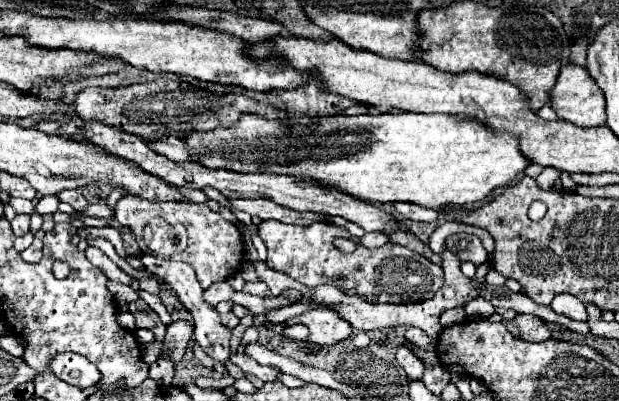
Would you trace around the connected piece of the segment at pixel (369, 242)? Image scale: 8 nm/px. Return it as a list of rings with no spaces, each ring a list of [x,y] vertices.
[[[369,232],[361,237],[361,244],[367,248],[379,248],[387,242],[387,237],[381,232]]]

